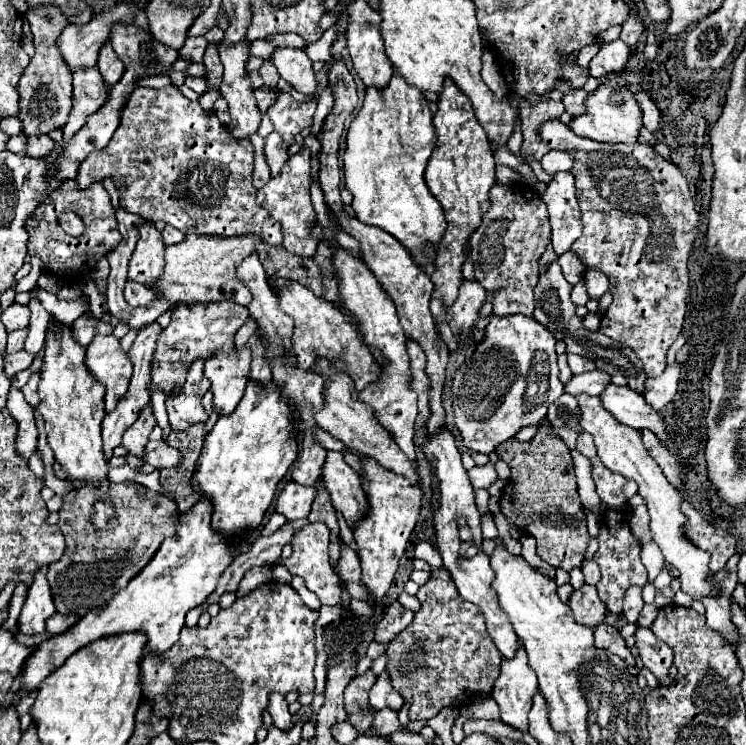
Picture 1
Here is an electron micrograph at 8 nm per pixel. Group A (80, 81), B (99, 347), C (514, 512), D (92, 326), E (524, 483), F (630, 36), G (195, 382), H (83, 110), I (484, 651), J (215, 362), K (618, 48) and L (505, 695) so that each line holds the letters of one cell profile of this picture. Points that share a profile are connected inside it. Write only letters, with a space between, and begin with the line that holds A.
A H
B
C E
D
F
G
I
J
K
L

